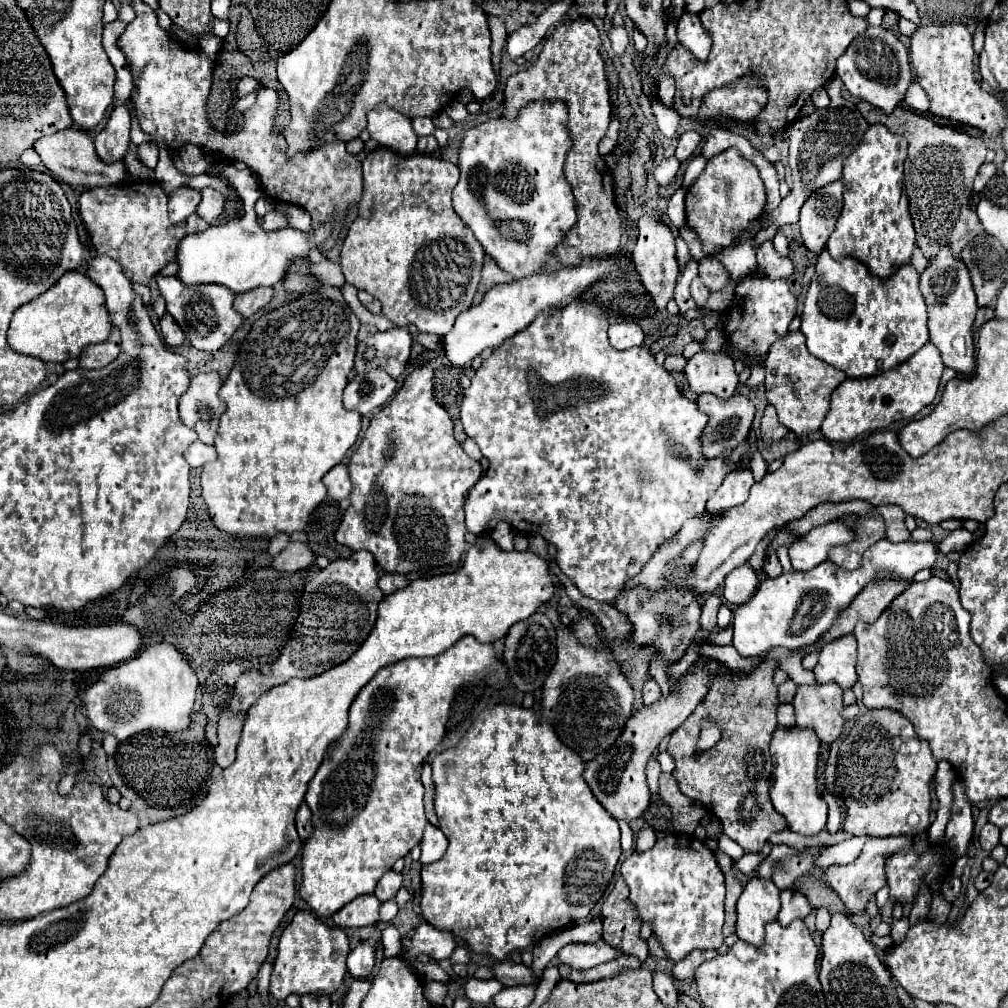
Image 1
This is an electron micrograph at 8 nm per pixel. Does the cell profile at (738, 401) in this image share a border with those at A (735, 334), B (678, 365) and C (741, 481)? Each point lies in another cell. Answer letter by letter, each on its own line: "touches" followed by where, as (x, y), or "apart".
A: apart
B: apart
C: apart

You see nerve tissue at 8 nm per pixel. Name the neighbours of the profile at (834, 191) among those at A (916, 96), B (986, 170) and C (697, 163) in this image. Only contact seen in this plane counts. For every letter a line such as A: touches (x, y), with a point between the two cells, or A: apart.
A: apart
B: apart
C: apart

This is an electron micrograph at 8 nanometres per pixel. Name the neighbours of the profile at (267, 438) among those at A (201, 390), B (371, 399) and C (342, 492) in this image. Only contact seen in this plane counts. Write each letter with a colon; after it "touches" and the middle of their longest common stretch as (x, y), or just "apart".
A: touches (219, 421)
B: touches (343, 403)
C: touches (325, 474)

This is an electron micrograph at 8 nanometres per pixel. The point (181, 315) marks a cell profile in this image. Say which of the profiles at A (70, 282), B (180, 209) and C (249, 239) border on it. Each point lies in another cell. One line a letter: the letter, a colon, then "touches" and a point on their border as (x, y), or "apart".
A: apart
B: apart
C: touches (205, 283)

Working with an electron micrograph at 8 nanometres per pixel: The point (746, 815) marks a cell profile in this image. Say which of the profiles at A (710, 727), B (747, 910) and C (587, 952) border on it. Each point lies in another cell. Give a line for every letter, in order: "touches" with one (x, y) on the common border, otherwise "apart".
A: touches (699, 733)
B: apart
C: apart

